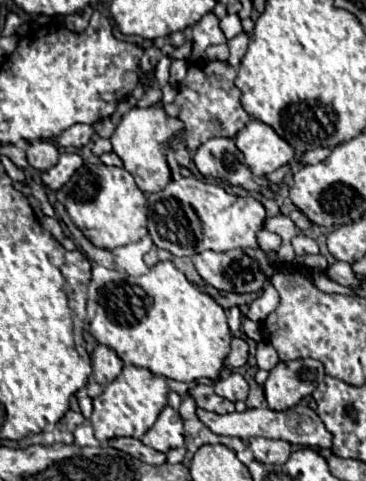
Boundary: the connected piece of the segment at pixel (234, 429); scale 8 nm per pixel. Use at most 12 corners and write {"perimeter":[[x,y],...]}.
{"perimeter":[[247,409],[197,417],[217,435],[267,437],[305,447],[331,447],[319,415]]}

